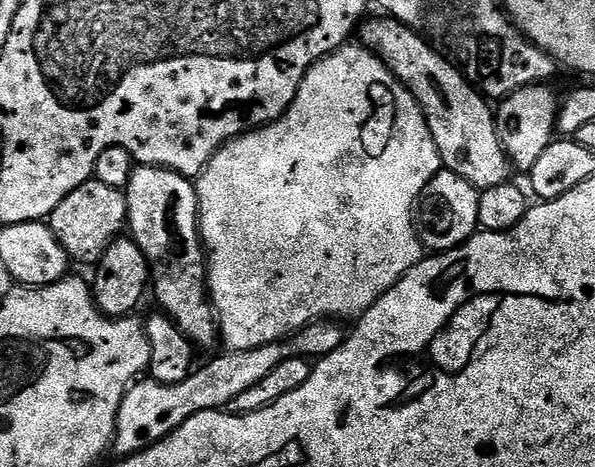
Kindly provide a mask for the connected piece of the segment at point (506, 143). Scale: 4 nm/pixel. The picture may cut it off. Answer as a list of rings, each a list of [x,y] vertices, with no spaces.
[[[548,84],[528,85],[500,102],[496,114],[497,134],[514,170],[528,171],[535,167],[539,155],[543,155],[543,151],[547,151],[547,147],[555,140],[559,93],[557,97],[556,91],[549,88],[553,87]]]

